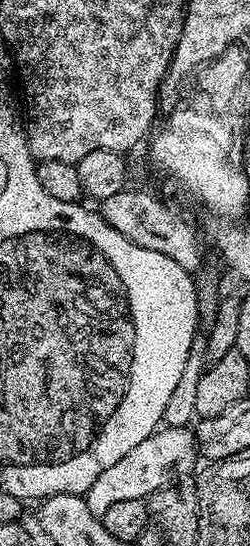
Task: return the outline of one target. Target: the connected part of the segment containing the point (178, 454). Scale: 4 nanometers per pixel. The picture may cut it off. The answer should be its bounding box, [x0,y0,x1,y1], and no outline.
[85,427,197,518]

